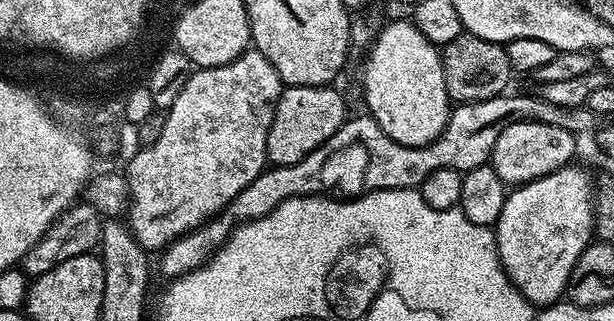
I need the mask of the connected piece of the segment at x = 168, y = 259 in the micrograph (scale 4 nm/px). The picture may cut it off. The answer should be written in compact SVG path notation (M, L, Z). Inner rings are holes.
M505 92L481 102L459 103L449 113L444 131L427 146L407 146L398 144L398 140L390 140L371 116L349 117L338 132L330 136L330 140L314 148L314 152L307 154L298 164L264 169L249 186L238 192L238 196L234 196L226 212L217 214L197 230L183 234L164 247L159 255L161 272L167 276L179 276L195 270L224 244L233 225L232 218L239 223L250 222L270 213L287 198L339 196L351 200L369 190L415 190L426 176L430 176L430 172L438 172L438 168L454 168L463 172L489 165L498 136L502 136L510 124L554 124L554 128L566 128L566 132L577 136L583 136L587 130L588 133L595 131L598 125L597 115L590 113L587 105L562 108L558 104L550 104L550 100L539 93L512 93Z

